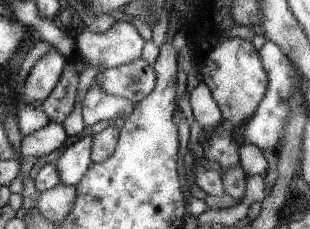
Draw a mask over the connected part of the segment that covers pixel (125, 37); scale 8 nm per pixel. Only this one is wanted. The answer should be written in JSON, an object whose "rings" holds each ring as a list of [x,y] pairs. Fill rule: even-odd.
{"rings":[[[116,21],[105,33],[82,31],[76,40],[83,62],[105,71],[142,56],[145,40],[132,22]]]}

